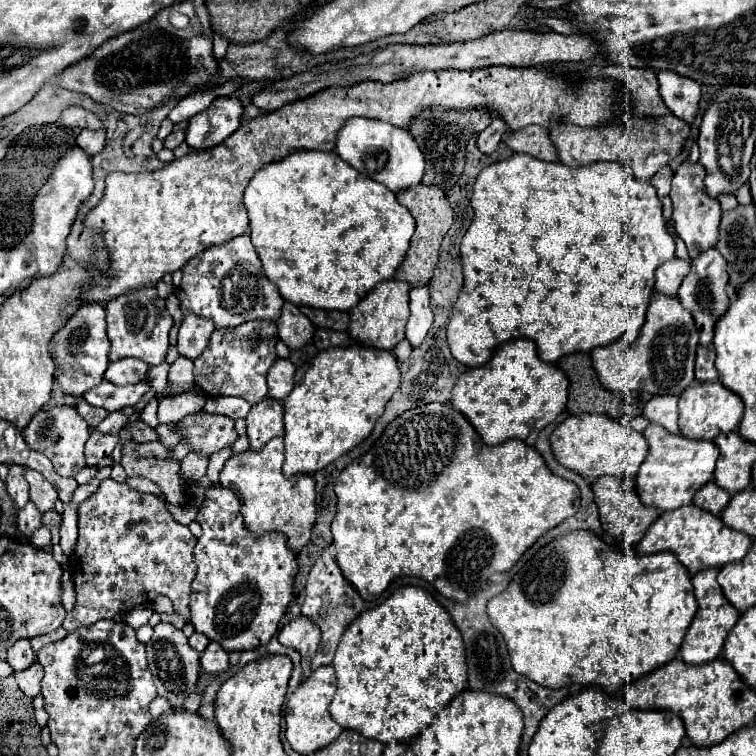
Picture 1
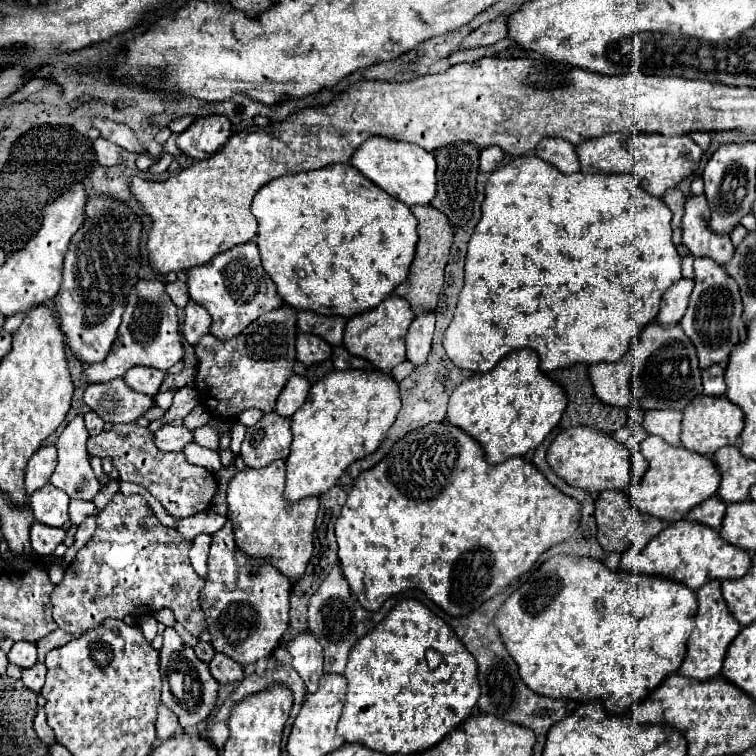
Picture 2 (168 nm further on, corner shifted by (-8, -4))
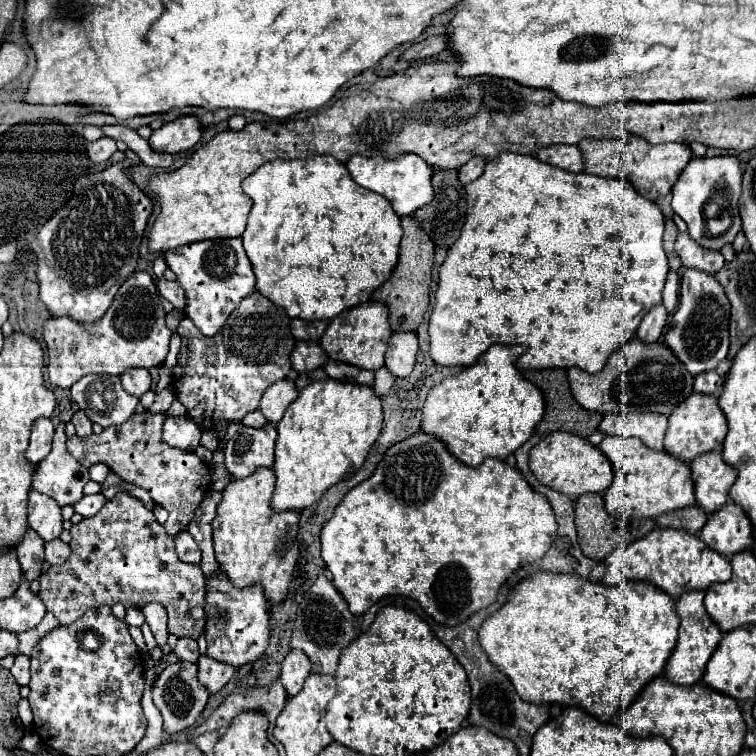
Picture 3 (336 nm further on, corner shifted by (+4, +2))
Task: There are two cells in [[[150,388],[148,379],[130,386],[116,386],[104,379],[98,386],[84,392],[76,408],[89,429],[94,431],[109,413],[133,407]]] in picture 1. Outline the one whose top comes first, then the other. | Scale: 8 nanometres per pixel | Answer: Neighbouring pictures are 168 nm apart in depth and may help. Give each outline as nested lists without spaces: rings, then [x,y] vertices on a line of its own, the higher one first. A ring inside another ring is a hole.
[[[104,379],[98,386],[86,390],[81,398],[92,406],[111,413],[127,406],[133,407],[150,388],[148,379],[130,386],[116,386]]]
[[[81,397],[76,408],[78,414],[80,414],[91,431],[94,431],[94,428],[96,428],[109,414],[109,412],[106,412],[104,409],[92,406]]]

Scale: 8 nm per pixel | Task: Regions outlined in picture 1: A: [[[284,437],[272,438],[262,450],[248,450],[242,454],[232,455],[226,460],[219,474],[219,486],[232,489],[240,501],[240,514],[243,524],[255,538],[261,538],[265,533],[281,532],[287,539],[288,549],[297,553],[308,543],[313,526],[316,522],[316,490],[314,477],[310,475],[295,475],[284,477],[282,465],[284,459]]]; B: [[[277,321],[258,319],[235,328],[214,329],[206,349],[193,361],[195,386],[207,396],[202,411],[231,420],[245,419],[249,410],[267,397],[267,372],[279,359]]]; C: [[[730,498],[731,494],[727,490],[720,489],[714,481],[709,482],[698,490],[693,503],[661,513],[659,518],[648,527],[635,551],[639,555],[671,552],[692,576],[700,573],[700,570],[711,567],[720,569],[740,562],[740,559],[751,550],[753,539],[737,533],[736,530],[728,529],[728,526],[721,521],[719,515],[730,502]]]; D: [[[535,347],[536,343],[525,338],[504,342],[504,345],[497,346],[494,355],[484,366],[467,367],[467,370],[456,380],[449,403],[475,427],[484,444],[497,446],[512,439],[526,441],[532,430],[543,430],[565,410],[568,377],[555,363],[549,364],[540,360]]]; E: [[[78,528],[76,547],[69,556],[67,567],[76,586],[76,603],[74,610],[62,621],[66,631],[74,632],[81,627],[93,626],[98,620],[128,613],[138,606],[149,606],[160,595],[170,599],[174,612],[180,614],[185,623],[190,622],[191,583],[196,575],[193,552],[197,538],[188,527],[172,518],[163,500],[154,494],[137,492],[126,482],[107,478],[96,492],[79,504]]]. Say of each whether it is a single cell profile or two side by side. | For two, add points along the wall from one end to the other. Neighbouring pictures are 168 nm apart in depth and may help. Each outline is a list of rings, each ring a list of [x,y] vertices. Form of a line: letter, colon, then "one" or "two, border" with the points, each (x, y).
A: one
B: two, border (207, 397), (216, 395), (241, 396), (253, 404)
C: two, border (692, 503), (705, 509), (718, 516)
D: one
E: one

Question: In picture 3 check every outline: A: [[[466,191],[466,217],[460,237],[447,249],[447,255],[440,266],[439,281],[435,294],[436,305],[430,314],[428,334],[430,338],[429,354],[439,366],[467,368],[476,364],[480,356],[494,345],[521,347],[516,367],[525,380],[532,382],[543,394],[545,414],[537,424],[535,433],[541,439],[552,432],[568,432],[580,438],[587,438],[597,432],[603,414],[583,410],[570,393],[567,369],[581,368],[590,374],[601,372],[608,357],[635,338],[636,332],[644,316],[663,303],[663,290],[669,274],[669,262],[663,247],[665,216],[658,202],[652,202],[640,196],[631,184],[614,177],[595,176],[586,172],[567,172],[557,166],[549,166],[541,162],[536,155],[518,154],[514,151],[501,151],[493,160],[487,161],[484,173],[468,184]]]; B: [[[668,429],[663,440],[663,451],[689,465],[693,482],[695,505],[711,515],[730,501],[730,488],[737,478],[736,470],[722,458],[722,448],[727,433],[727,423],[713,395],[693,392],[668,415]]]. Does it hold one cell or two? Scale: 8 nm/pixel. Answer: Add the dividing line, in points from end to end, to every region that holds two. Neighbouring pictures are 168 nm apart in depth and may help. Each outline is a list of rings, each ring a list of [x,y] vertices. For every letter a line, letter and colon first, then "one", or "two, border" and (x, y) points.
A: two, border (519, 369), (556, 367), (566, 369)
B: two, border (720, 451), (713, 449), (697, 455), (688, 464)

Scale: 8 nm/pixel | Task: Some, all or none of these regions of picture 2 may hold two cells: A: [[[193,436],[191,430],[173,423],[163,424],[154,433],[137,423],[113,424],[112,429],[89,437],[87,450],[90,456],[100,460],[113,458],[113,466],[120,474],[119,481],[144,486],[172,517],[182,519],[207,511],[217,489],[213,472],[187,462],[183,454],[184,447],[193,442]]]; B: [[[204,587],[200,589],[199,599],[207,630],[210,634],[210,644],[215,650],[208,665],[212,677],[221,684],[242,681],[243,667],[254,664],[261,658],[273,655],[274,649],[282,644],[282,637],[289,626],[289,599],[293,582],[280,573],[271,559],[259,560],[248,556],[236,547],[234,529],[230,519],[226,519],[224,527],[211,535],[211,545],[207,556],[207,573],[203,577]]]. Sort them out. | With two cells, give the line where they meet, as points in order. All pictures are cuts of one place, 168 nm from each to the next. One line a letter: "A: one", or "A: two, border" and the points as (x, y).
A: two, border (153, 433), (152, 440), (160, 449), (164, 451), (182, 451)
B: two, border (215, 653), (218, 651), (223, 652), (243, 666)

